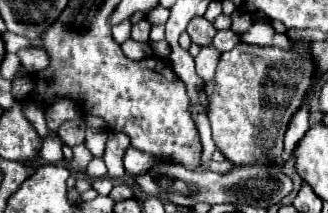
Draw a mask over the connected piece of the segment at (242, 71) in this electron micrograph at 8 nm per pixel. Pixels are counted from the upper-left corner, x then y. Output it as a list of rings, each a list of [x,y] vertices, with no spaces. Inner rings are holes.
[[[310,38],[298,42],[296,52],[274,46],[238,44],[220,56],[214,82],[206,82],[210,96],[212,138],[218,150],[236,166],[274,166],[284,152],[284,132],[292,114],[312,86],[312,64],[306,56]]]

